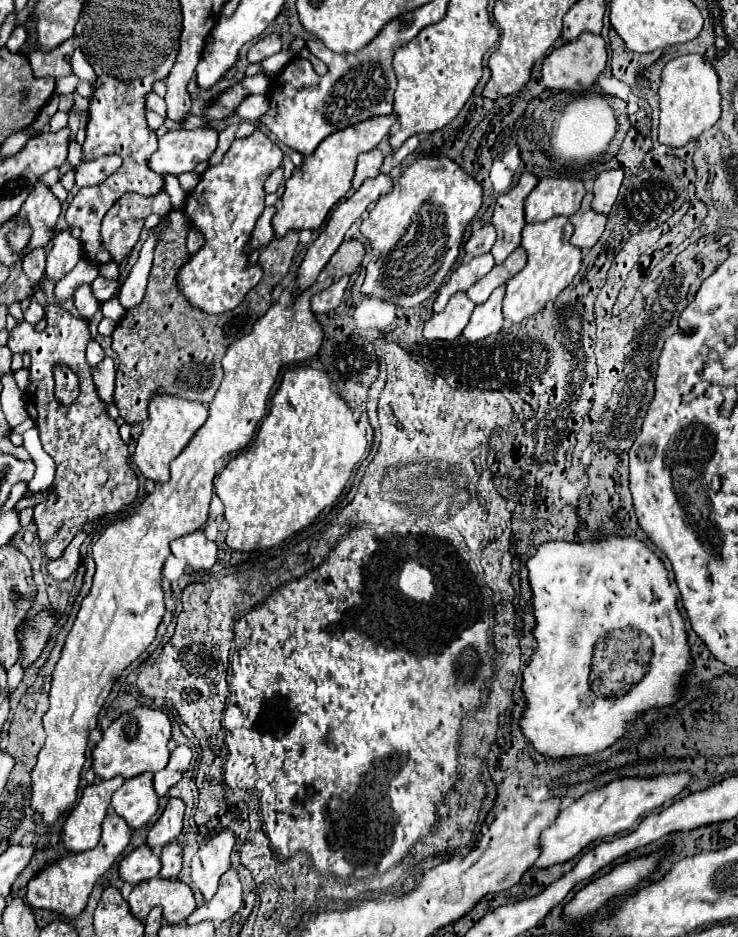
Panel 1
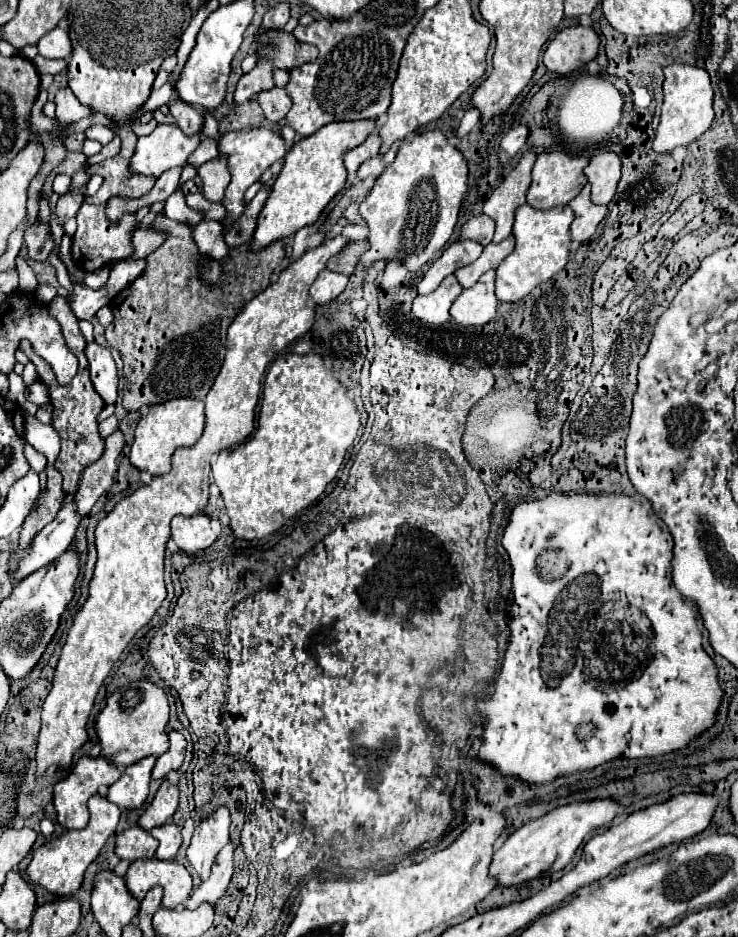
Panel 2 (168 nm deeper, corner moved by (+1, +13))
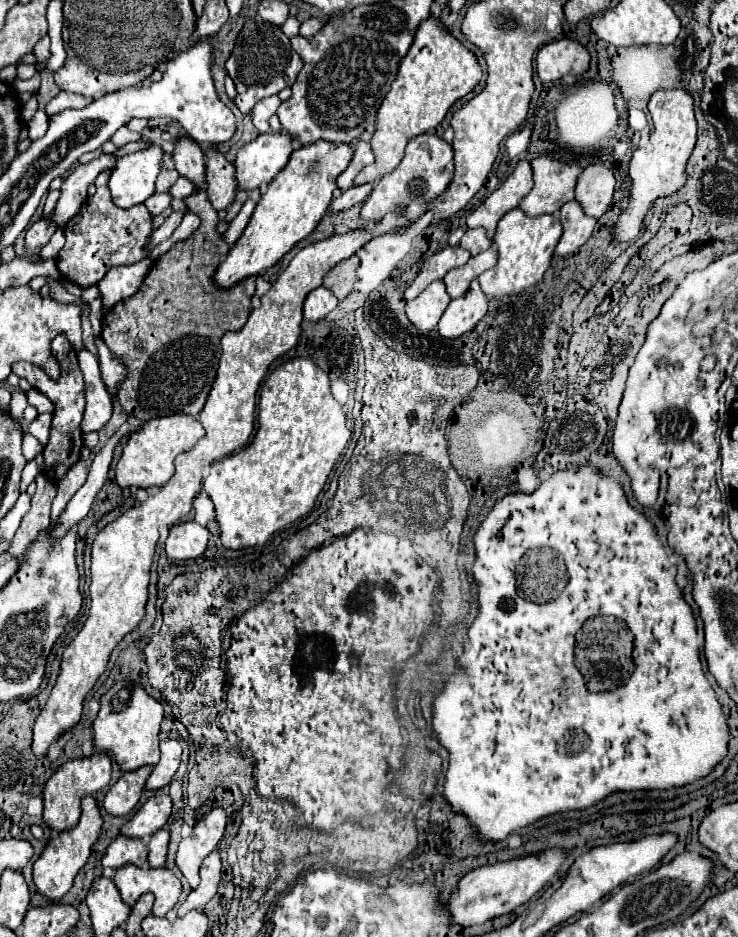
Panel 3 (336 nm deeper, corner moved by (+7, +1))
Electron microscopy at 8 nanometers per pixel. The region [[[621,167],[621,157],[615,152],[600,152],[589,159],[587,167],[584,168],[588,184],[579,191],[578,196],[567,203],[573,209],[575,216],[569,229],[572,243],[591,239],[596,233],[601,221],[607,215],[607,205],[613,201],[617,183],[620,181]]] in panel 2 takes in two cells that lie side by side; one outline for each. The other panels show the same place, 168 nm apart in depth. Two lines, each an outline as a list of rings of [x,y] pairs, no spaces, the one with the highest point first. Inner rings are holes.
[[[600,152],[589,159],[584,175],[591,186],[593,203],[607,206],[613,201],[621,167],[621,157],[615,152]]]
[[[586,184],[579,195],[567,203],[574,211],[574,221],[570,226],[571,242],[591,239],[601,221],[607,215],[607,206],[596,205],[591,201],[591,186]]]

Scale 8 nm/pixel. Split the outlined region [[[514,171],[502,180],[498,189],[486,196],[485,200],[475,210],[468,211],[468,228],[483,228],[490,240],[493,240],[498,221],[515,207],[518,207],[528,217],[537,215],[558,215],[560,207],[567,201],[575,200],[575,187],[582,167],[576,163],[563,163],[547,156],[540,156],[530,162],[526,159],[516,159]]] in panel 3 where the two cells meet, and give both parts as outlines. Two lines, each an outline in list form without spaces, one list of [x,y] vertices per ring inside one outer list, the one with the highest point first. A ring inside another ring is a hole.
[[[547,156],[532,159],[534,187],[520,200],[518,208],[528,217],[558,215],[560,207],[575,200],[575,187],[582,167]]]
[[[516,159],[514,171],[502,180],[498,189],[486,196],[475,210],[468,211],[468,228],[483,228],[493,240],[498,221],[515,207],[534,187],[531,163],[526,159]]]

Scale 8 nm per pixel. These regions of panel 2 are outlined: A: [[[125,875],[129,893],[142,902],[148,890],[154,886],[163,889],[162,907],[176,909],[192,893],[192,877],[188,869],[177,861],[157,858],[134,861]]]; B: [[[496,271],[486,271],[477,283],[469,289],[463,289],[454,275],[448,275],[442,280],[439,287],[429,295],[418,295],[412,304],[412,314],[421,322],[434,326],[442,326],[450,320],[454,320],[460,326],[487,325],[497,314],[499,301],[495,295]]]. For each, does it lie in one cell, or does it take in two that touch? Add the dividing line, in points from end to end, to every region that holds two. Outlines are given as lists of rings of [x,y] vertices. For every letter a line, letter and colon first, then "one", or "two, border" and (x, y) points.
A: one
B: two, border (463, 289), (449, 308), (451, 319)

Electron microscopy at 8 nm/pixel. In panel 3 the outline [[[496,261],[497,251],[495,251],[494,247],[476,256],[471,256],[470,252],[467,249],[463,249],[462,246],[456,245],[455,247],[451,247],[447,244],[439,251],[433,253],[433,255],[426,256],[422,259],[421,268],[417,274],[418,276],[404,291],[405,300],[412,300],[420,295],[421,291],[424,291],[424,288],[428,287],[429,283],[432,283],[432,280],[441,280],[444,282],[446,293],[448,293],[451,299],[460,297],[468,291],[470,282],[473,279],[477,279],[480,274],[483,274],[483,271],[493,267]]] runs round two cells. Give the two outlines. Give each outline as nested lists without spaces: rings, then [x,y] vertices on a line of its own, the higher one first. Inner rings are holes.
[[[447,244],[433,255],[423,258],[418,276],[404,291],[405,300],[412,300],[420,295],[432,280],[441,280],[448,271],[455,267],[462,267],[468,262],[470,256],[470,252],[462,246],[451,247]]]
[[[492,247],[476,256],[470,256],[467,263],[462,267],[455,267],[448,271],[447,275],[441,279],[446,287],[446,293],[451,299],[464,295],[469,289],[469,284],[473,279],[477,279],[483,271],[493,267],[497,261],[497,251]]]

